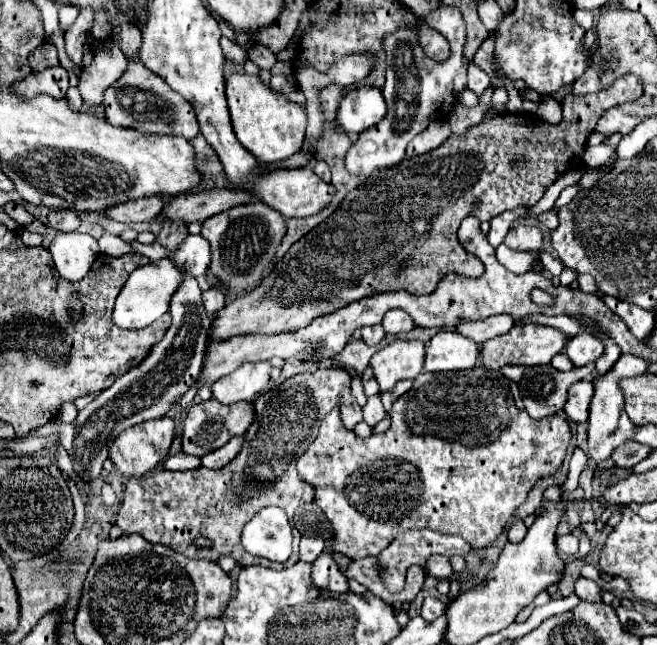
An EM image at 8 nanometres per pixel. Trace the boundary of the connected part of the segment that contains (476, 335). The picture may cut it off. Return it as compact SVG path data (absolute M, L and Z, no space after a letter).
M501 314L501 316L491 316L491 318L485 318L485 320L477 320L477 322L461 322L459 326L455 326L455 330L459 334L475 340L477 344L481 344L481 342L487 342L495 336L507 334L513 326L515 326L515 320L507 314Z

